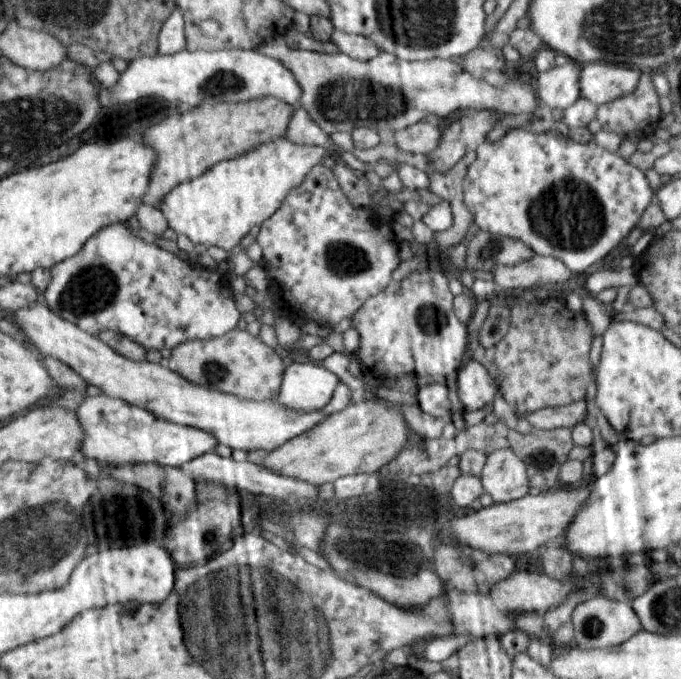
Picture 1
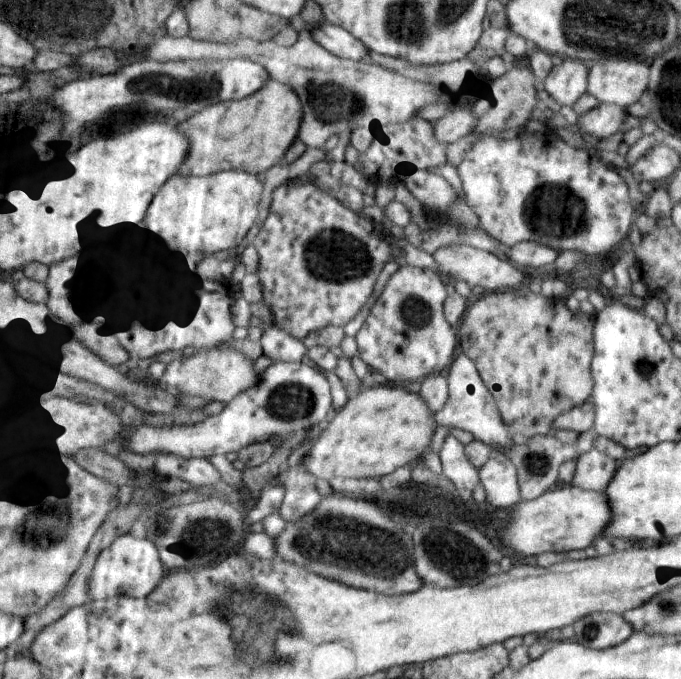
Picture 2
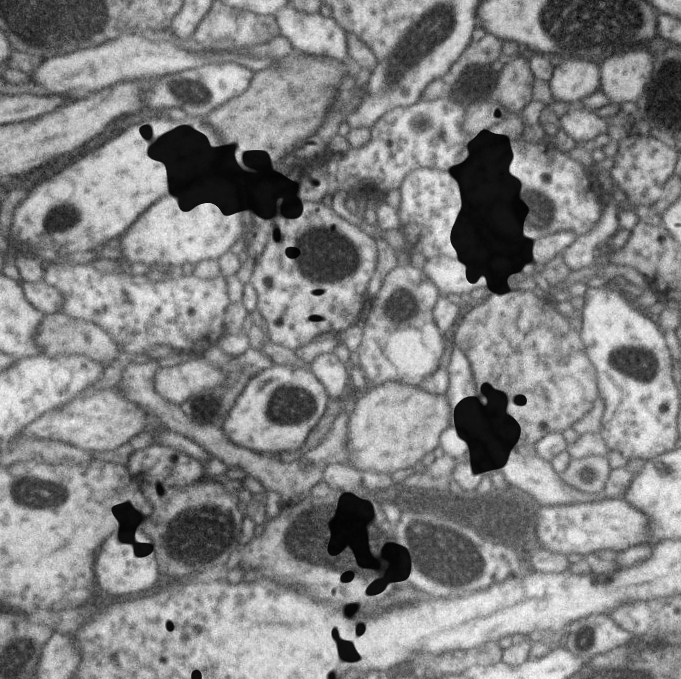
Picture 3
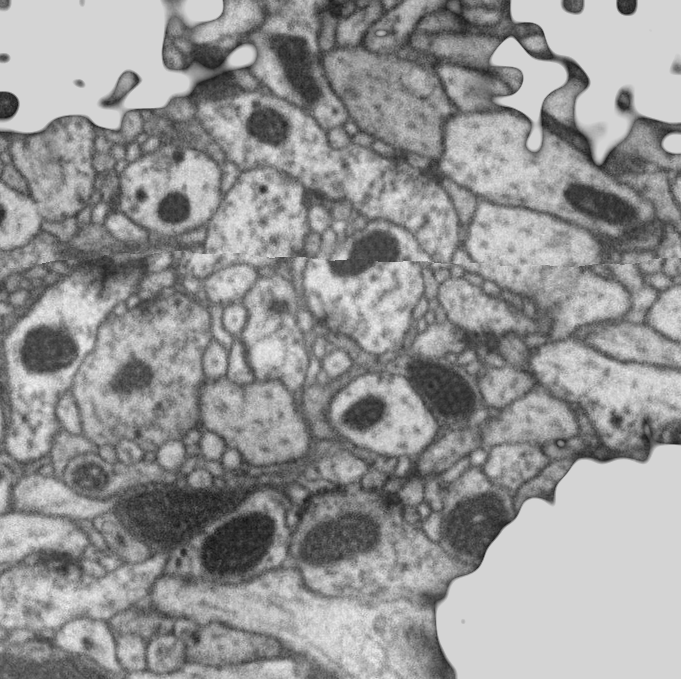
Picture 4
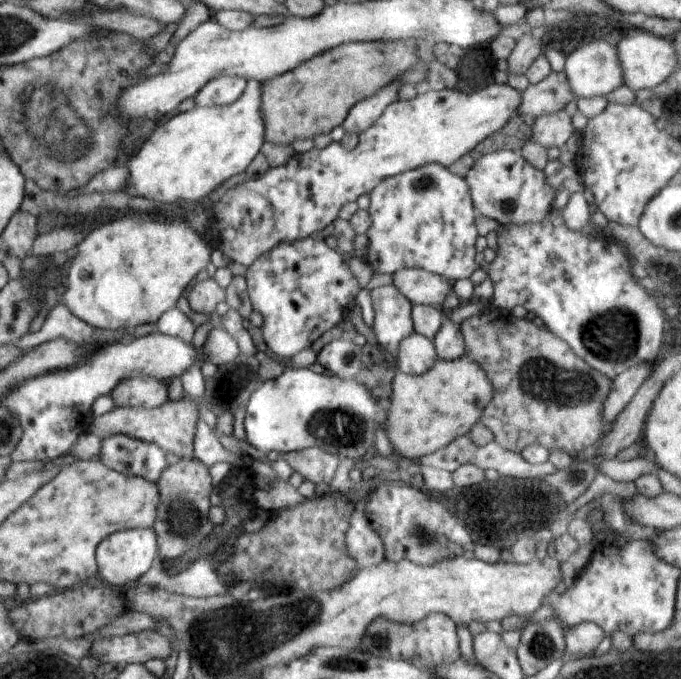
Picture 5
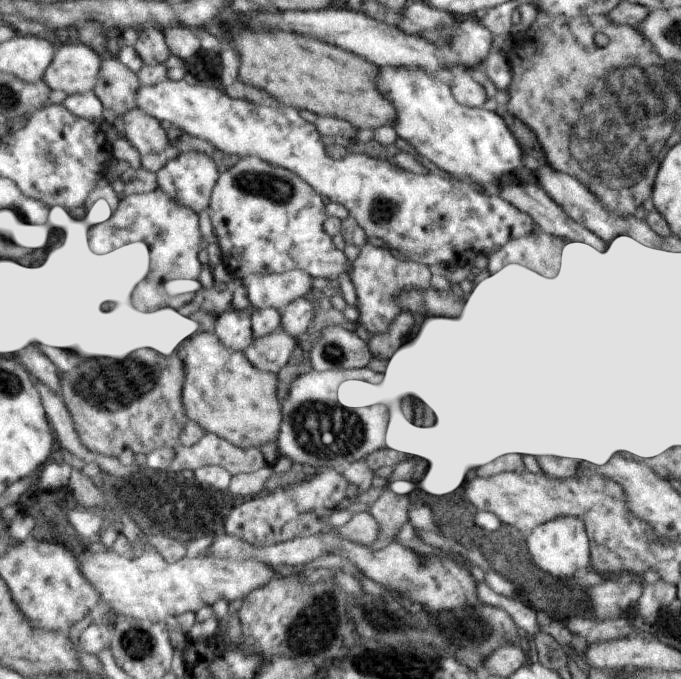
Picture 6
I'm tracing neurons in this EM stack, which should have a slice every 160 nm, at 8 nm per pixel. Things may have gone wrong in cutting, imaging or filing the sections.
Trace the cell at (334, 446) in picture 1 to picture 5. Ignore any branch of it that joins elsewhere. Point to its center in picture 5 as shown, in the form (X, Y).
(427, 412)

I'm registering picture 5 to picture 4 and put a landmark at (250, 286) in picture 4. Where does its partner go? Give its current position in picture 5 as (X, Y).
(419, 286)

